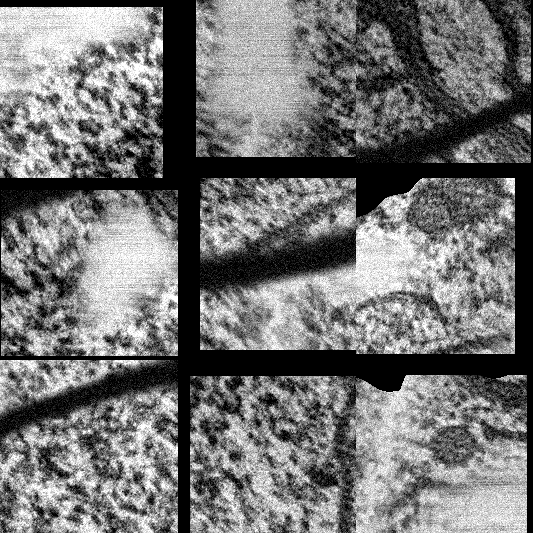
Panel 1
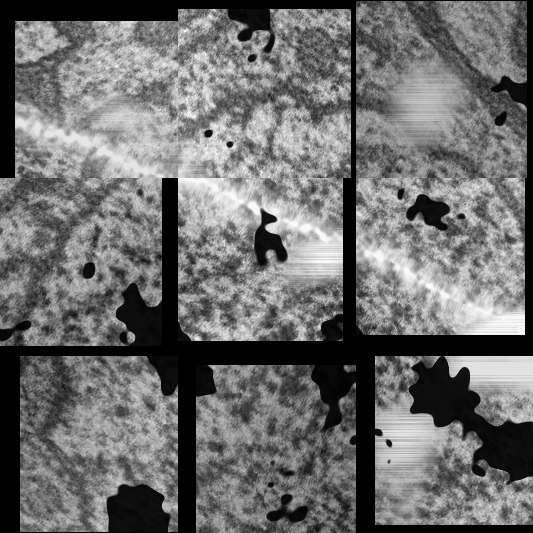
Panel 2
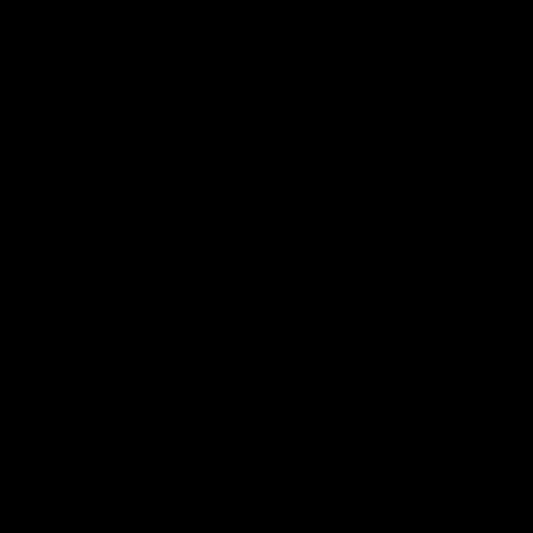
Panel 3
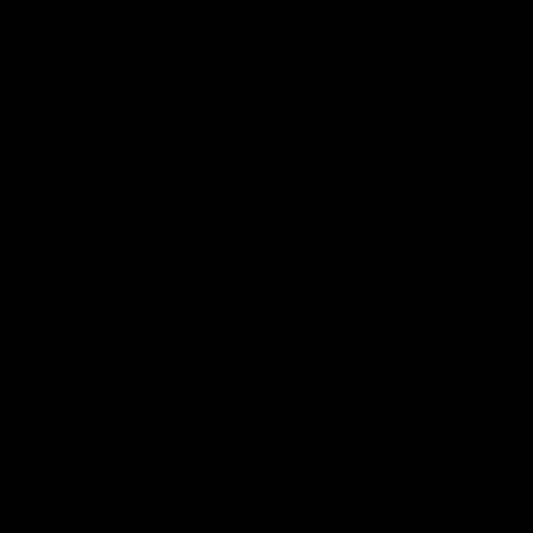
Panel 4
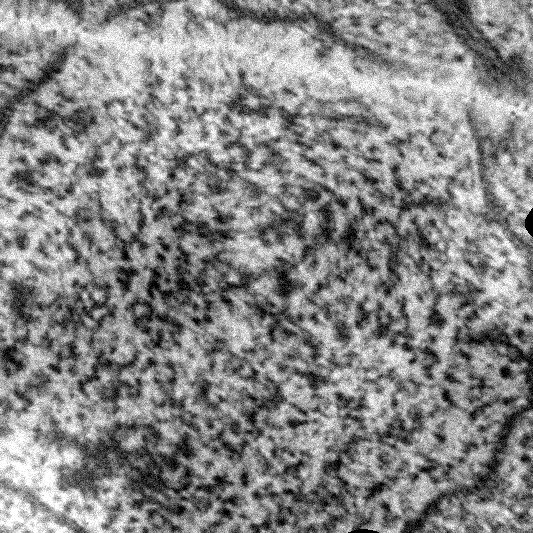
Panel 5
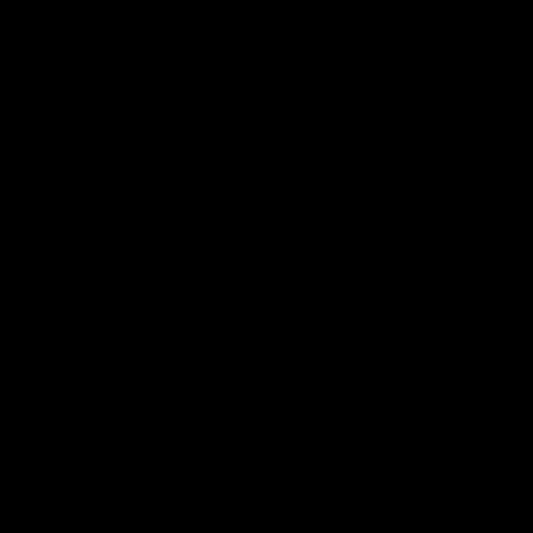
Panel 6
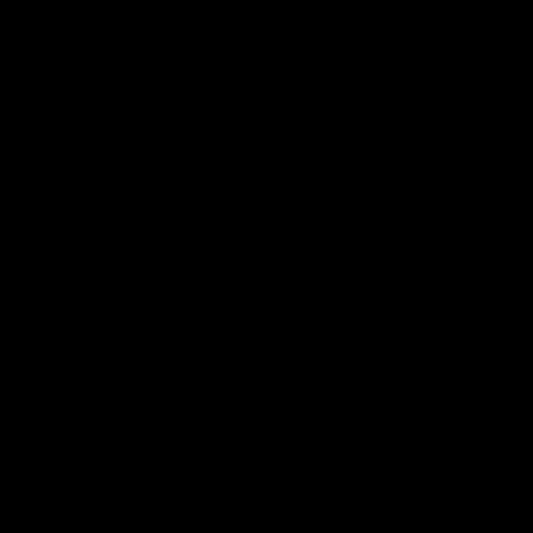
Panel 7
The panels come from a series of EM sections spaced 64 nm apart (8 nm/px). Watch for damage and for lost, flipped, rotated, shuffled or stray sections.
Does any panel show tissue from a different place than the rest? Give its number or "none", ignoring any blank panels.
none

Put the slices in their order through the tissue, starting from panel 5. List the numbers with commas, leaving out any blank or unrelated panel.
5, 1, 2

